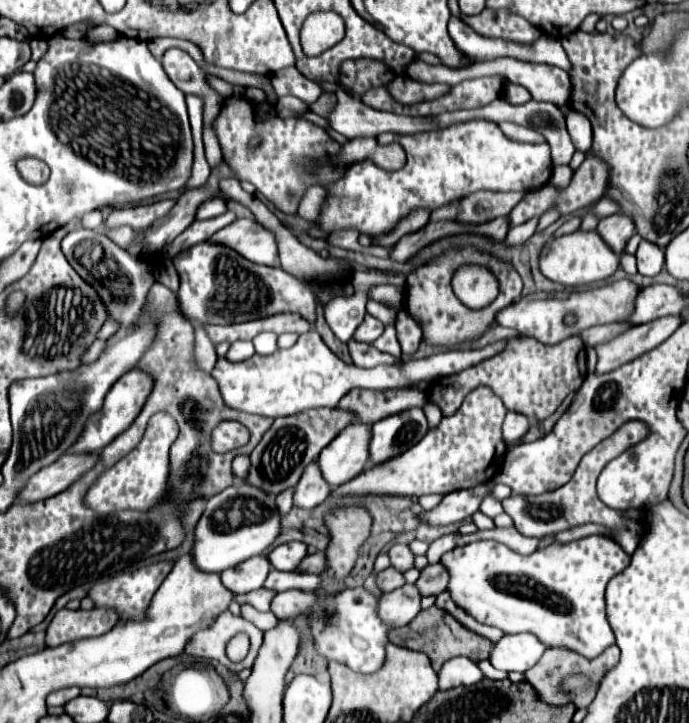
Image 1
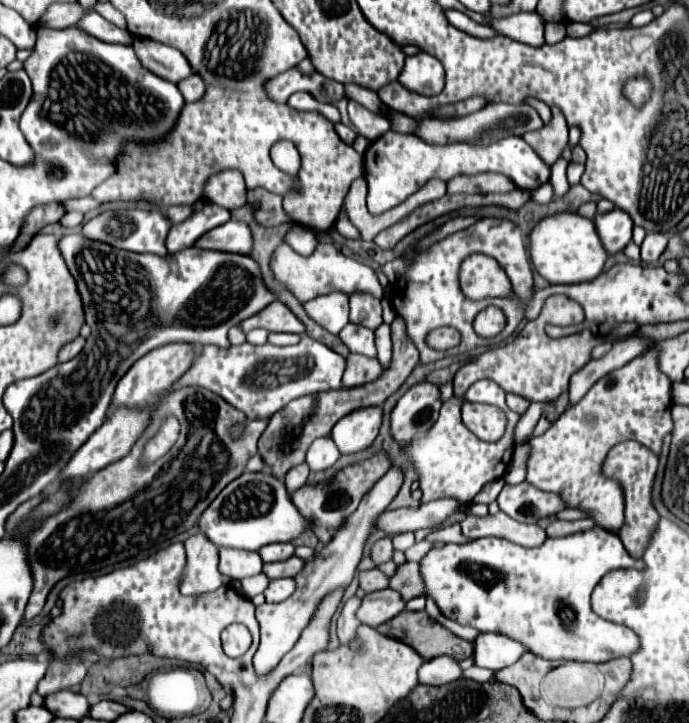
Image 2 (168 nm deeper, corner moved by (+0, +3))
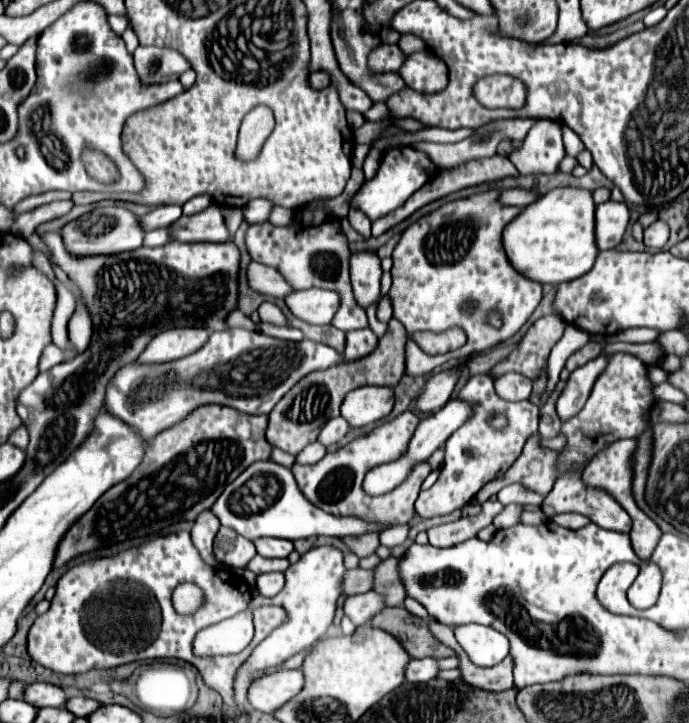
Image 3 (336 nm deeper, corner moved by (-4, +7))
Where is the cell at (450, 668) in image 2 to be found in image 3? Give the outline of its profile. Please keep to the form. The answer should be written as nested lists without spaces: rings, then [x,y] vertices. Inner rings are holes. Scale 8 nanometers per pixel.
[[[412,659],[406,669],[404,669],[404,677],[410,683],[424,683],[430,681],[438,675],[438,665],[436,659]]]

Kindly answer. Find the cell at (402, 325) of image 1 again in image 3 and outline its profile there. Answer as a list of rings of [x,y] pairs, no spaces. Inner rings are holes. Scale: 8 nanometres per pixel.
[[[390,319],[388,331],[378,339],[378,345],[372,353],[366,357],[360,357],[356,361],[342,361],[338,365],[332,365],[322,371],[308,373],[302,377],[282,399],[276,403],[276,407],[270,411],[270,423],[266,431],[266,439],[292,455],[298,455],[306,445],[318,439],[320,429],[332,419],[340,415],[340,405],[352,389],[364,387],[364,385],[380,385],[380,387],[396,387],[398,381],[404,375],[404,347],[406,347],[406,329],[400,325],[400,321]]]

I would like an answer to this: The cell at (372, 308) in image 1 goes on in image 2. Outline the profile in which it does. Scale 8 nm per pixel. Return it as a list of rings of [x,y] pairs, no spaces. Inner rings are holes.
[[[320,243],[318,249],[310,257],[302,257],[296,251],[292,251],[288,245],[280,245],[272,255],[272,271],[274,271],[278,281],[288,283],[288,289],[300,301],[310,301],[318,295],[328,295],[332,291],[342,291],[346,295],[370,293],[376,299],[384,297],[376,273],[368,265],[362,265],[350,257],[344,257],[340,253],[340,249],[332,243],[328,243],[328,245]]]

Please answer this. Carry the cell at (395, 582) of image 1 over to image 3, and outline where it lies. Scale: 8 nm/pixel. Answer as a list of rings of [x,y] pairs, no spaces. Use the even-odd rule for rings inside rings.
[[[350,569],[342,579],[342,595],[366,593],[372,589],[372,573],[366,569]]]

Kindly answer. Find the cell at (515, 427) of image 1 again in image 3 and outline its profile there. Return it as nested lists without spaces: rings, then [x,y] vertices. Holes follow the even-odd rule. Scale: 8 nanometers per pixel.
[[[504,373],[494,379],[496,395],[506,401],[524,401],[532,393],[532,381],[520,373]]]

